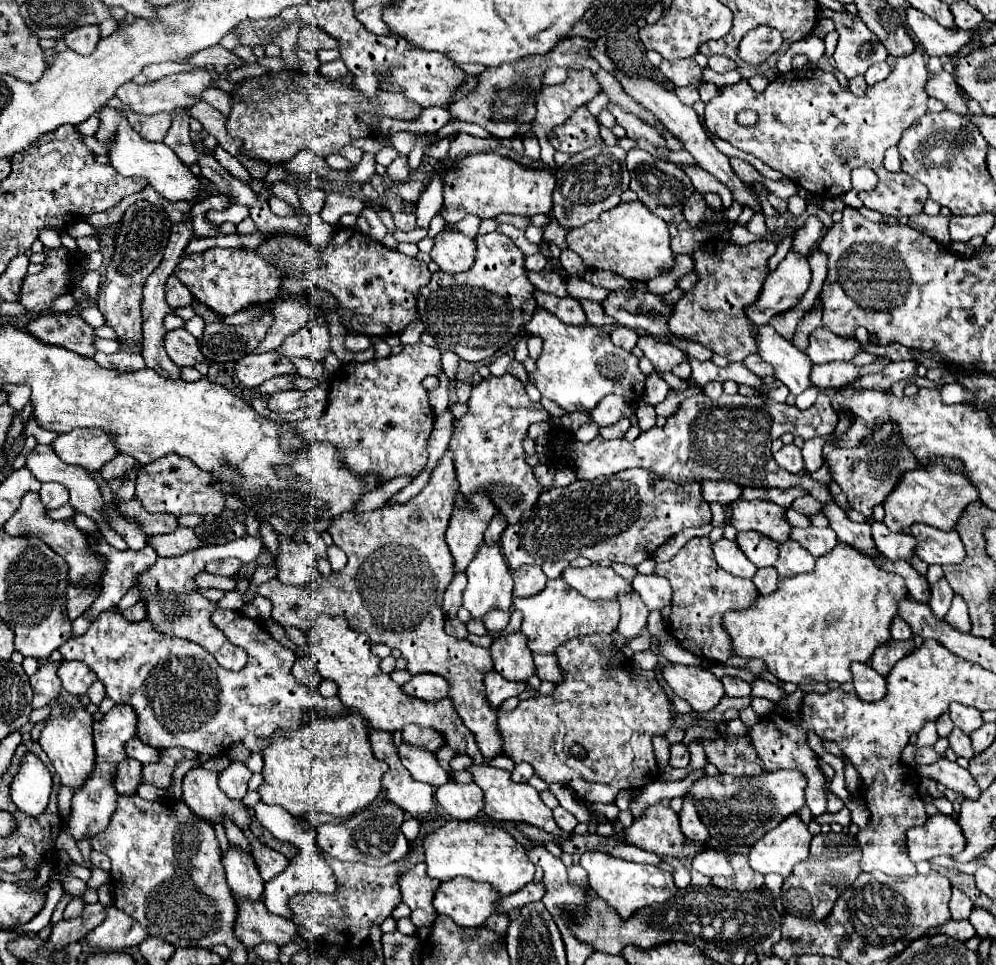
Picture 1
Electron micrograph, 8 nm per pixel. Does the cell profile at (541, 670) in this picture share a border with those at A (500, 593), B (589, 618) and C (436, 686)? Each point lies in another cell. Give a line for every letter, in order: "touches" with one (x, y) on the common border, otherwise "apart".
A: apart
B: touches (543, 653)
C: apart

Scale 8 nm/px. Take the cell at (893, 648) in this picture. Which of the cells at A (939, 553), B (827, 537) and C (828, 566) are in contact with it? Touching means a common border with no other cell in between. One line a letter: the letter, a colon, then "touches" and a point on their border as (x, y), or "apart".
A: apart
B: apart
C: touches (877, 647)

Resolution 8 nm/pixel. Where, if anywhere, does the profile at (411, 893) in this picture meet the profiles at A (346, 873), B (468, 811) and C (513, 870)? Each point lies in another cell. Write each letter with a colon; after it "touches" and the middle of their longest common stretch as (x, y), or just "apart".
A: touches (399, 888)
B: apart
C: touches (429, 875)

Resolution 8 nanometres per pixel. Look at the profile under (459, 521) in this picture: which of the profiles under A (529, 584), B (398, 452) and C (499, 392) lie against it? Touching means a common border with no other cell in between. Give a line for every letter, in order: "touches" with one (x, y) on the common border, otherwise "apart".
A: apart
B: apart
C: touches (484, 497)

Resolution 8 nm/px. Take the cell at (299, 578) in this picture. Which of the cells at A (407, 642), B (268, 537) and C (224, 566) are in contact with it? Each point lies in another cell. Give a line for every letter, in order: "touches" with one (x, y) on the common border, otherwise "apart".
A: touches (295, 585)
B: touches (277, 545)
C: apart

